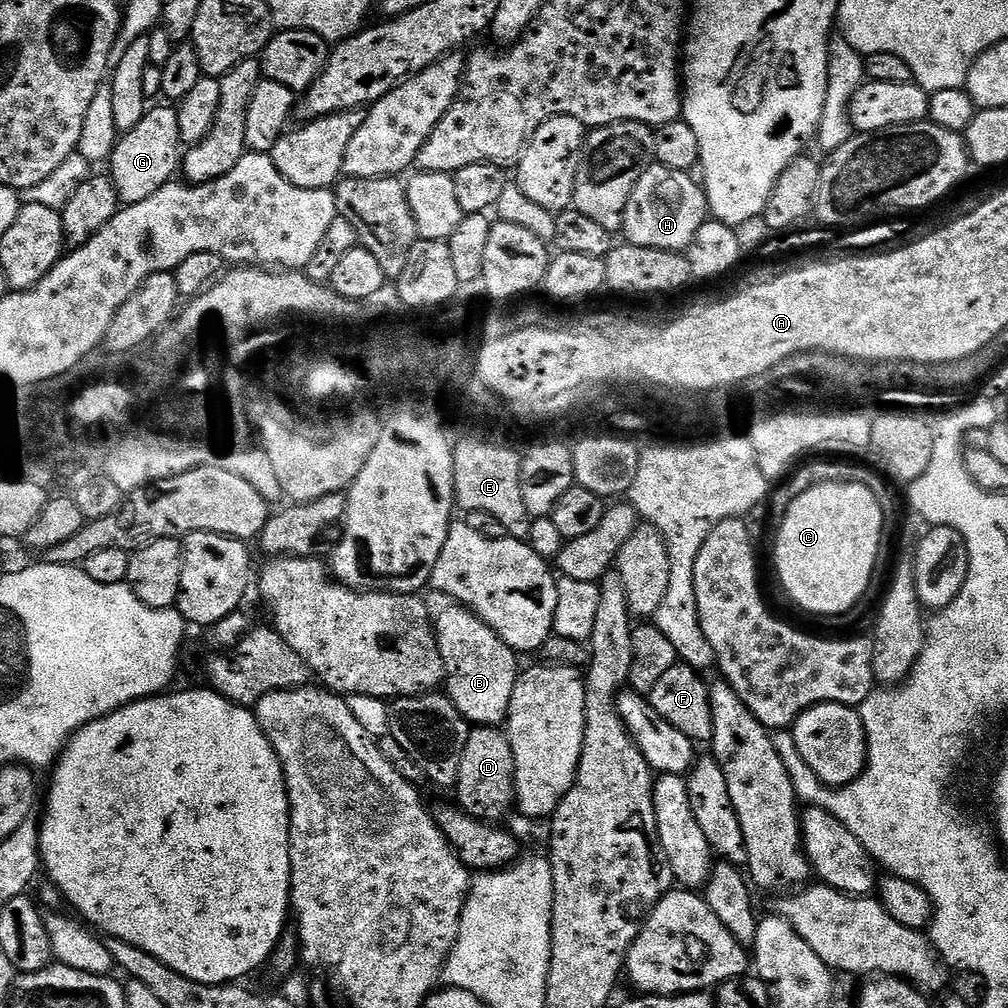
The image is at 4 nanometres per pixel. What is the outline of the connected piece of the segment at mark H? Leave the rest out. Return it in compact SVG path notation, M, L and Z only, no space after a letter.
M657 163L646 169L630 194L630 202L626 202L623 239L634 246L650 246L654 250L687 250L694 242L694 234L698 234L710 216L704 189L692 178L689 173L670 170Z

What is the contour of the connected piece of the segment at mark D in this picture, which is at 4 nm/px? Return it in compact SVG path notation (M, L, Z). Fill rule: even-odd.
M473 727L466 738L466 750L462 750L462 766L458 766L458 782L454 789L455 803L475 820L504 822L508 811L516 802L516 771L514 750L503 727Z

